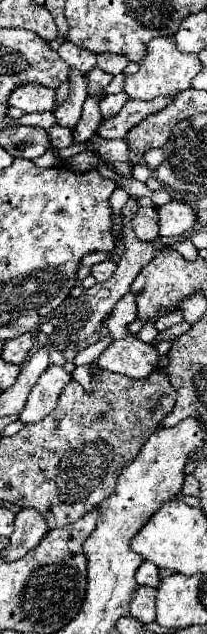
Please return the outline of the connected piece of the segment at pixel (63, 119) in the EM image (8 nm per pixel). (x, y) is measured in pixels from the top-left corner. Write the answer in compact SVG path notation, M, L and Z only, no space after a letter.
M70 69L70 93L68 93L68 99L54 113L56 123L62 127L70 127L70 131L74 131L78 121L80 121L82 105L84 105L86 97L88 97L86 75L78 73L76 69Z

